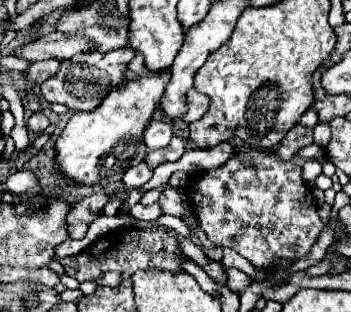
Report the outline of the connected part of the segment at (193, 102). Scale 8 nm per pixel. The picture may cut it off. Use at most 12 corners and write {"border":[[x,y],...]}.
{"border":[[195,89],[187,91],[187,113],[181,117],[193,123],[209,109],[209,97]]}

